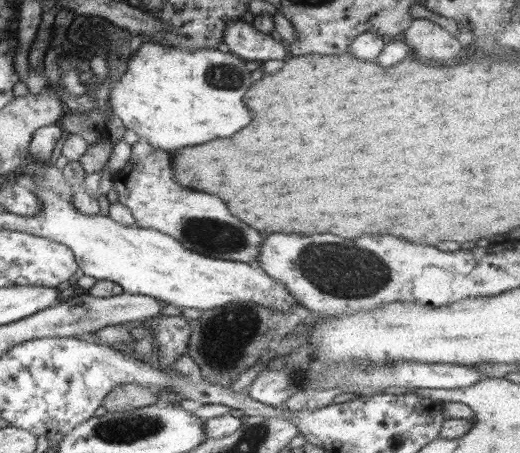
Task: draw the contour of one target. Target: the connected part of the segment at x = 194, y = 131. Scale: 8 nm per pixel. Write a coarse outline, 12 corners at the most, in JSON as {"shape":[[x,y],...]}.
{"shape":[[143,43],[109,102],[171,154],[253,120],[246,61]]}

